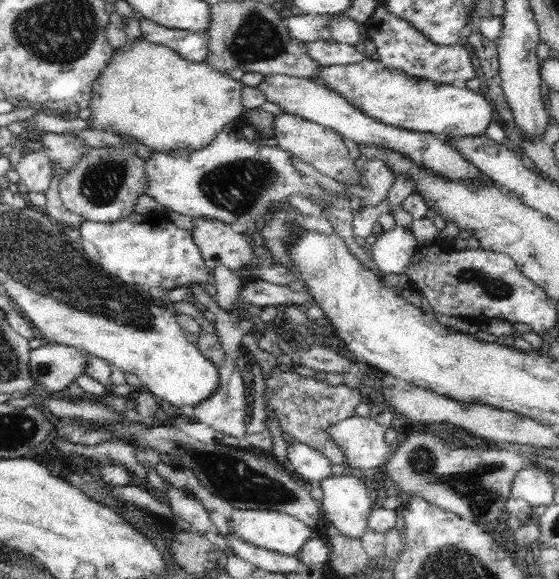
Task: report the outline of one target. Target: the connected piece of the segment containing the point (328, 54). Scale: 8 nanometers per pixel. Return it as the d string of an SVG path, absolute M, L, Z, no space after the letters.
M332 38L301 45L304 45L305 53L321 65L359 64L361 60L367 58L367 56L359 54L355 46L337 42Z

